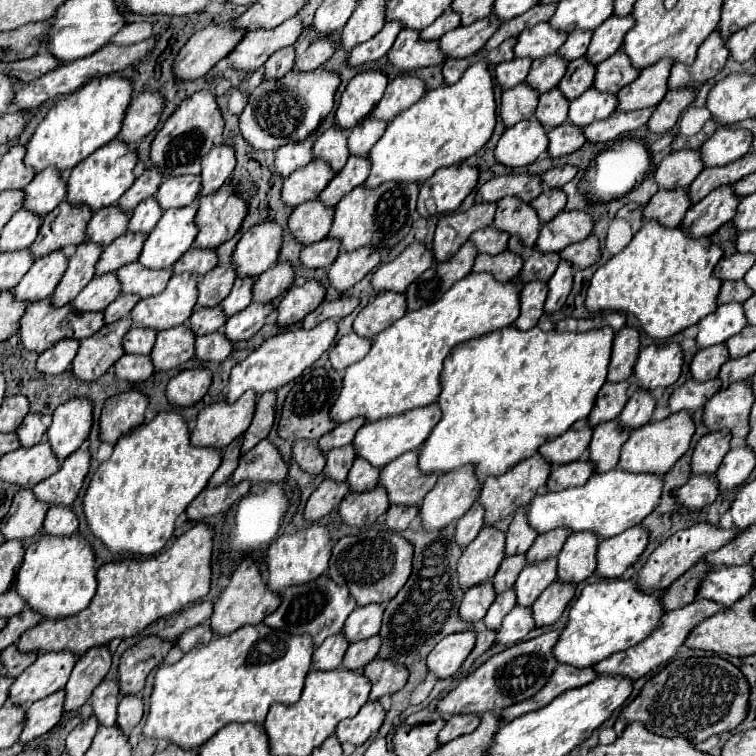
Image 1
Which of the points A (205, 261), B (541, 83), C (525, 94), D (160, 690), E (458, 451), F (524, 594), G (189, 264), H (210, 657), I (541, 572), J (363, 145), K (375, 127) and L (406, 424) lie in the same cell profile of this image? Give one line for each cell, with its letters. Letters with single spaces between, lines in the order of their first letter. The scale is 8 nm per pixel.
A G
B
C
D H
E
F I
J K
L

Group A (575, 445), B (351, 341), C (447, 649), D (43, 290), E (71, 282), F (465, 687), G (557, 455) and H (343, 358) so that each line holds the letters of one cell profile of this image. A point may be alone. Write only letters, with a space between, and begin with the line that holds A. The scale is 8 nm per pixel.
A G
B H
C
D
E
F

